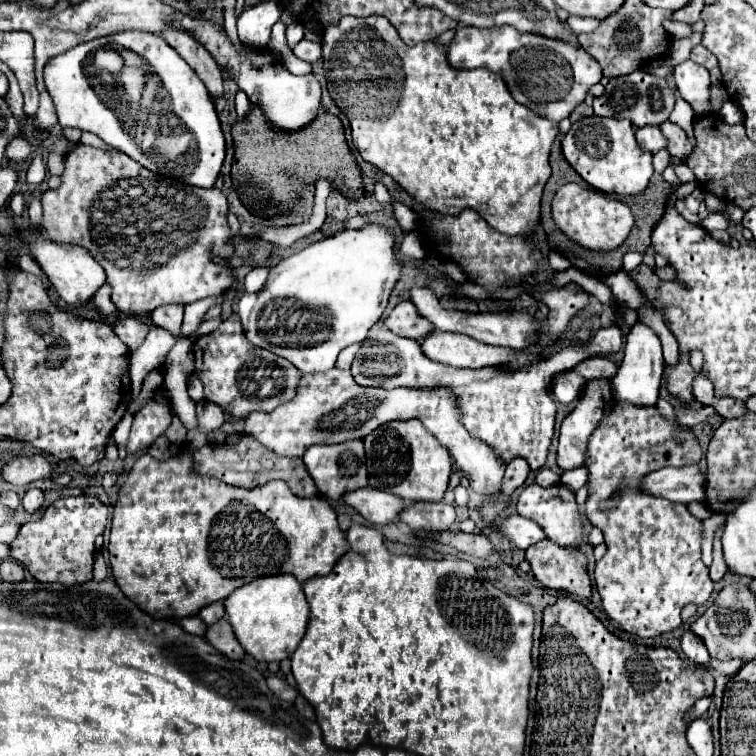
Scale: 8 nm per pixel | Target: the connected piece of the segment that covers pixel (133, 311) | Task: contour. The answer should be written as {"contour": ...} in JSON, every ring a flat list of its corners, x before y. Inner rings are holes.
{"contour":[[78,144,66,154,60,188,44,192,44,228,56,240,68,240,86,248,92,258,106,270,106,284,112,288,112,302,116,308,130,316,146,316,164,304,190,304,206,296,226,292,232,282,232,270,216,260,228,260,232,256,230,232,226,226,228,202,226,196,216,188,196,188,172,178,164,178,146,170,142,164,126,156,124,152,100,150,88,144],[138,244,162,244,154,250,144,250],[162,252,174,252,166,262,156,260],[136,274,140,274,140,286,136,292]]}

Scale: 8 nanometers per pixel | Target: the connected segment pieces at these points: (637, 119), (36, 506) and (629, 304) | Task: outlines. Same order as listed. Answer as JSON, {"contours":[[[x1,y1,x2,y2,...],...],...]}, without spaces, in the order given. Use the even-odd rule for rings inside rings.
{"contours":[[[636,70,632,74,612,78,606,84,604,94,594,100,592,108,594,108,594,116,600,116,600,118,628,118,636,128,658,126,670,116,670,112,674,108,674,94,666,86,664,78,656,78,656,76,646,74,644,70]],[[30,488,24,492,24,498,22,498,22,506,24,510,28,512,36,512,42,508,42,502,44,502,44,496,42,496,42,490,38,488]],[[626,272,610,274,604,278,604,282,610,286,616,302,622,302,626,308,632,310,638,310,642,306,642,296,640,296,642,292]]]}

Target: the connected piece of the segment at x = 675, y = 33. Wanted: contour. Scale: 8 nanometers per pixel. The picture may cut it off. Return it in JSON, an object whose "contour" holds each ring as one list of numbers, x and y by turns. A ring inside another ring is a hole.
{"contour":[[666,20,662,23,666,32,672,36,672,38,688,38,692,36,692,26,686,24,686,22,676,22,676,20]]}

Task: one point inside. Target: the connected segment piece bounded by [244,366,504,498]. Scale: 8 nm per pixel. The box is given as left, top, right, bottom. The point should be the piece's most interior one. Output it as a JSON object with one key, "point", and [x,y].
{"point":[330,407]}

